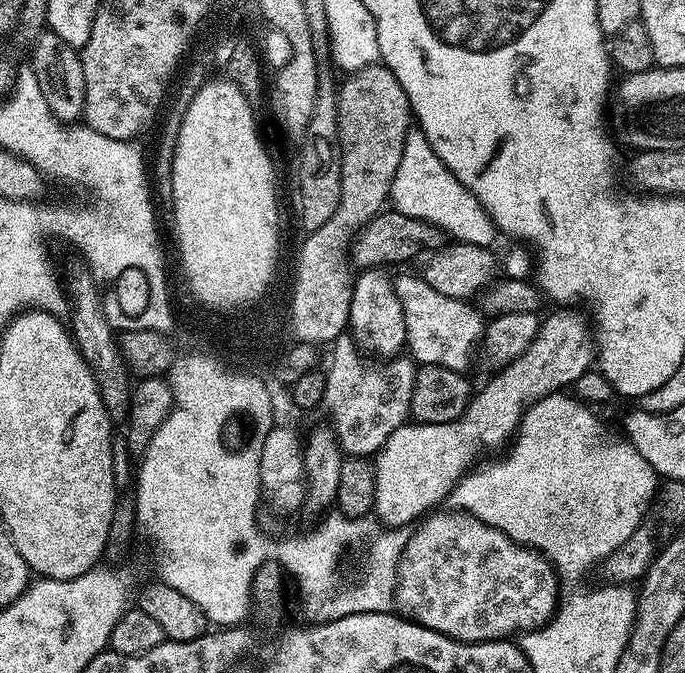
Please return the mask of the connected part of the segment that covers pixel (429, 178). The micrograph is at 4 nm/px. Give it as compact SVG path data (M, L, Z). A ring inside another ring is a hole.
M419 127L409 128L406 134L406 146L402 146L402 162L398 162L398 174L394 174L392 183L392 194L390 204L393 209L406 218L421 220L433 230L439 230L445 237L461 244L473 244L483 248L495 245L498 229L492 223L486 210L474 198L454 174L434 154L434 146L426 138L426 134L420 131ZM448 235L448 236L447 236Z

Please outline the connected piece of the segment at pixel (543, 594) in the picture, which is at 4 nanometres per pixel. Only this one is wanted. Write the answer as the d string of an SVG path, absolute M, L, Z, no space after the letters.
M437 514L431 515L428 518L430 520L425 519L423 523L419 525L421 528L418 529L417 532L413 531L411 535L409 535L408 545L405 546L403 552L401 552L400 562L396 565L396 599L394 604L398 609L400 616L421 624L423 628L429 628L435 632L441 632L443 636L449 636L451 640L462 640L465 642L503 640L511 637L511 632L516 632L515 634L523 634L525 632L541 628L548 623L558 607L555 576L557 573L554 571L553 565L549 563L543 555L537 554L531 547L514 543L510 537L506 534L502 534L497 528L491 528L488 524L481 523L471 515L436 515Z

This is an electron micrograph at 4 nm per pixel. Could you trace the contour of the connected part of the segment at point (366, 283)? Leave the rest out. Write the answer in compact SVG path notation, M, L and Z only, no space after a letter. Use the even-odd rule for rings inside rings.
M370 268L361 271L355 277L352 285L352 301L350 302L350 314L348 315L348 328L351 335L354 337L365 351L375 354L380 358L391 358L405 351L408 343L408 335L406 334L406 314L402 310L402 302L396 293L396 286L393 277L387 276L387 271L380 268Z

